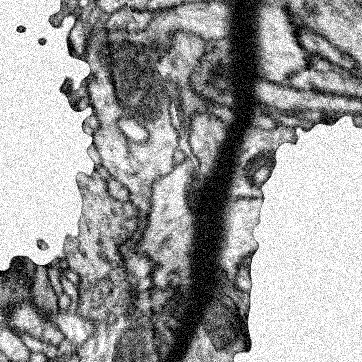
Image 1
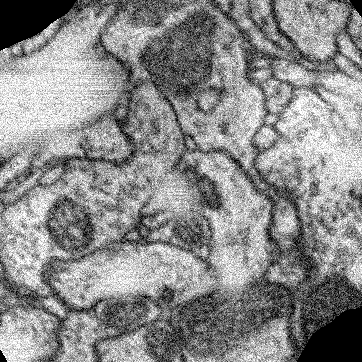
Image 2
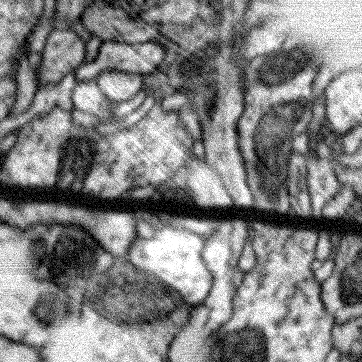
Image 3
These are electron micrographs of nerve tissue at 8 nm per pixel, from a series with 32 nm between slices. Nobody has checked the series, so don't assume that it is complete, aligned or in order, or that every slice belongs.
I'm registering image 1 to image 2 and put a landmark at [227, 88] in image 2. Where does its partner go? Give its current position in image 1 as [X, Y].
[114, 123]

